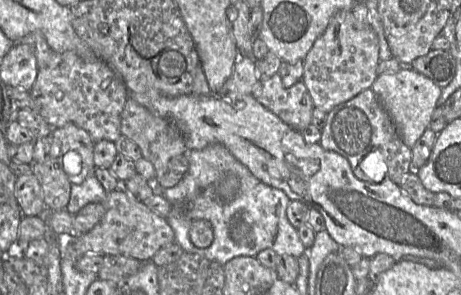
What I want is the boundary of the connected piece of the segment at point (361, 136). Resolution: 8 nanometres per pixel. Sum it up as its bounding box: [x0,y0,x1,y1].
[320,89,412,185]

